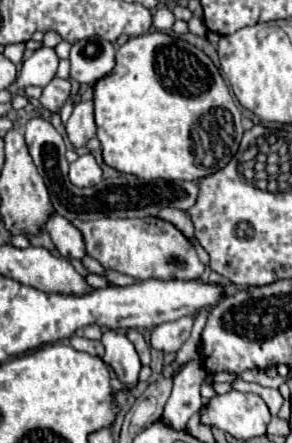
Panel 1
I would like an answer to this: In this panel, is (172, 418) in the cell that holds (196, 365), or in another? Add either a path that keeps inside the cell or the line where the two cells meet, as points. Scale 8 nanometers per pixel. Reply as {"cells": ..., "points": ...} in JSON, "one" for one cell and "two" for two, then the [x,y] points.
{"cells":"one","points":[[185,389]]}

